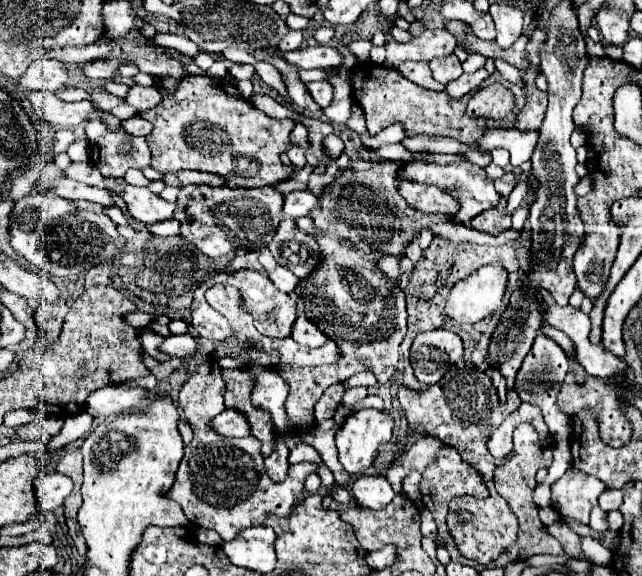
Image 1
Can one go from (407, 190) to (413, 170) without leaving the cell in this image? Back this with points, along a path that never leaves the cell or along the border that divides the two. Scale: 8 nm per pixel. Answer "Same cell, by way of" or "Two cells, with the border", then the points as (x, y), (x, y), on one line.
Two cells, with the border (399, 180), (408, 180), (411, 182), (426, 185), (435, 185), (436, 187), (439, 187), (439, 190), (446, 191), (446, 193), (448, 194)

